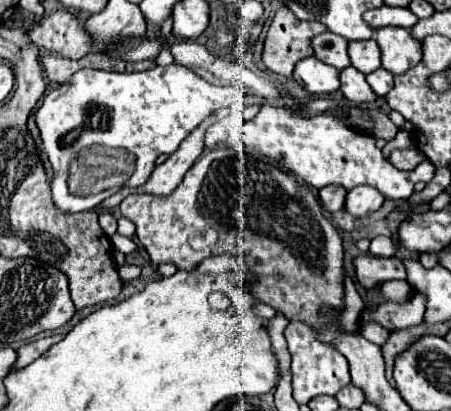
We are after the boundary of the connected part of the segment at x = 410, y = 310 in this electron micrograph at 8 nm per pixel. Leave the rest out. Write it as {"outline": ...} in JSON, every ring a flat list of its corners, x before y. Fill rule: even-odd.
{"outline":[[416,293,404,305,394,305,394,303,386,301,386,303,380,303,374,311,364,309,360,319,362,319,362,325,380,323,388,331,400,331,400,329,408,329,412,325,420,325,424,319,424,311,426,311,426,295],[388,315,392,319,390,323,388,323]]}

